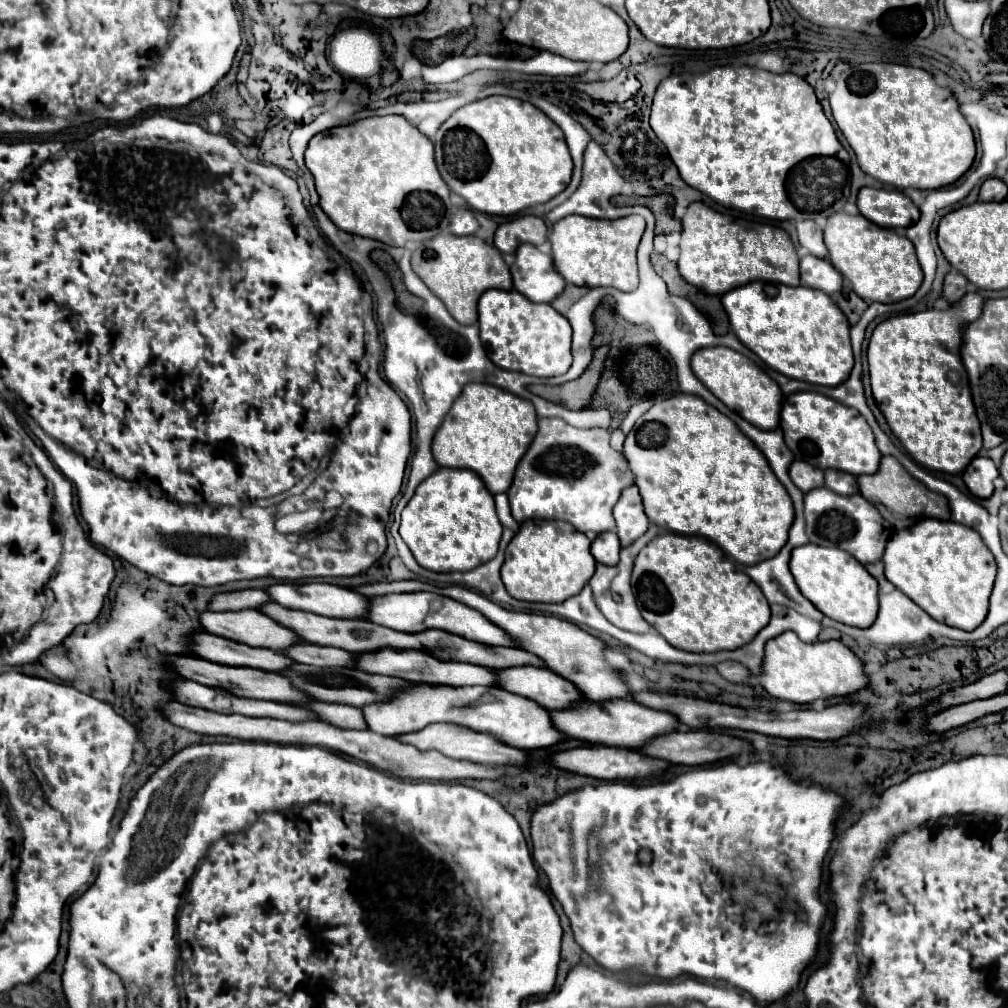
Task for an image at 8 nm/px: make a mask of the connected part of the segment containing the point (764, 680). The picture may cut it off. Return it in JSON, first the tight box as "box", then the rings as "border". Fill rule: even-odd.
{"box":[760,632,868,700],"border":[[[784,632],[766,642],[760,686],[778,700],[816,700],[820,696],[846,696],[868,684],[862,662],[838,640],[804,644],[794,632]]]}

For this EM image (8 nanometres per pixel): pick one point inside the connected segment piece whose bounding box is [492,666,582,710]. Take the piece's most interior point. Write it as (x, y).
(542, 686)

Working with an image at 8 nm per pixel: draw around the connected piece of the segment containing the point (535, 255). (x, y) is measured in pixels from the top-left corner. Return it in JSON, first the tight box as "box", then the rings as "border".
{"box":[510,244,566,302],"border":[[[524,244],[518,246],[516,250],[516,262],[510,268],[512,272],[512,280],[514,280],[514,288],[524,294],[528,300],[532,302],[552,302],[554,298],[558,298],[566,286],[564,278],[560,278],[560,274],[556,272],[556,268],[552,266],[552,256],[550,254],[542,254],[536,246],[532,244]]]}

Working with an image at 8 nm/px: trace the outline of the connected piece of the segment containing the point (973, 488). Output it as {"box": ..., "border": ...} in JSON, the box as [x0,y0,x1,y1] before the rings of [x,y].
{"box":[964,456,998,498],"border":[[[976,456],[964,470],[964,484],[978,498],[990,498],[994,492],[994,478],[998,478],[998,468],[990,458]]]}

